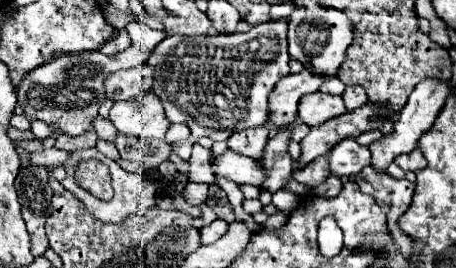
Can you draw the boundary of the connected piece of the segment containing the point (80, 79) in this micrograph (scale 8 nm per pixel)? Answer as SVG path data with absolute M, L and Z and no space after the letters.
M138 21L126 25L126 31L132 39L132 47L114 57L106 57L100 51L86 51L86 55L60 55L46 63L46 67L36 67L34 71L30 71L30 75L26 75L26 79L22 81L22 87L18 87L16 91L18 107L22 109L22 113L28 119L40 119L54 125L58 129L58 135L66 133L74 137L92 129L92 119L98 115L98 107L106 99L102 95L102 83L106 75L142 65L150 57L150 51L166 37L164 31L154 31Z

